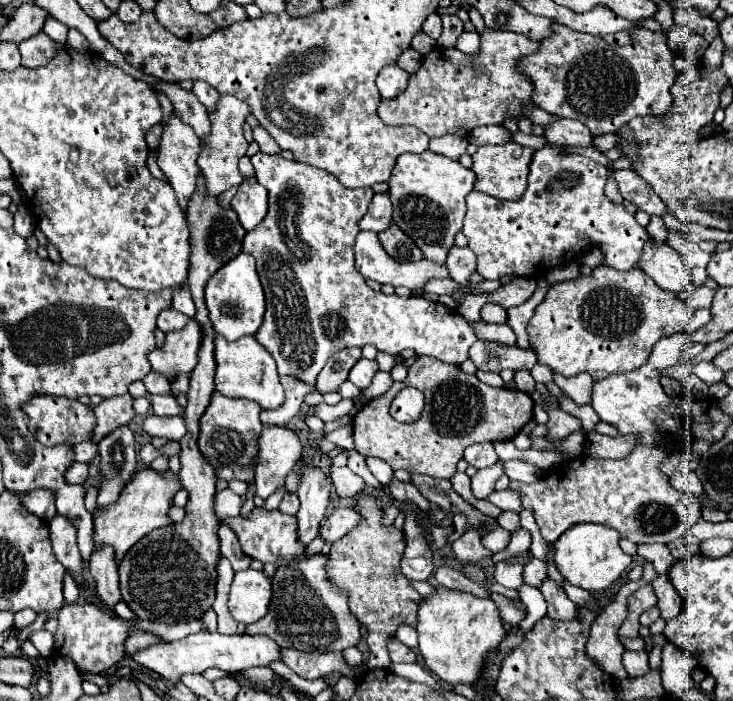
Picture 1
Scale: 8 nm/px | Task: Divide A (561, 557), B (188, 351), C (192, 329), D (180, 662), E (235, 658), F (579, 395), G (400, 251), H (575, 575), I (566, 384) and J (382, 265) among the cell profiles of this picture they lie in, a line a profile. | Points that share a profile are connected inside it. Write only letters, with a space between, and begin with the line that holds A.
A H
B C
D E
F I
G
J

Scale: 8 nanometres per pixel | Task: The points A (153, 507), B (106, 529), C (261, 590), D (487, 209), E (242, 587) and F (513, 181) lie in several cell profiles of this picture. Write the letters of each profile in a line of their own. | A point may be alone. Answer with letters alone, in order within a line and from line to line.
A B
C E
D
F

